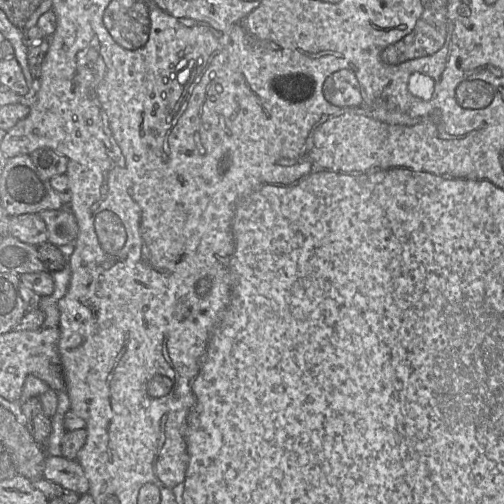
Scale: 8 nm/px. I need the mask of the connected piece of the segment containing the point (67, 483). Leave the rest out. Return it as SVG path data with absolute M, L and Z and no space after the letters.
M47 456L43 477L79 495L89 493L89 481L80 463L63 456Z

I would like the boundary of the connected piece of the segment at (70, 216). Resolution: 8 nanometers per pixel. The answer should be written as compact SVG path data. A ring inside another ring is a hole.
M64 205L60 210L44 210L38 214L45 222L48 229L48 242L58 247L73 245L79 232L79 227L74 214L70 209L66 210L66 207L69 207L69 205Z

